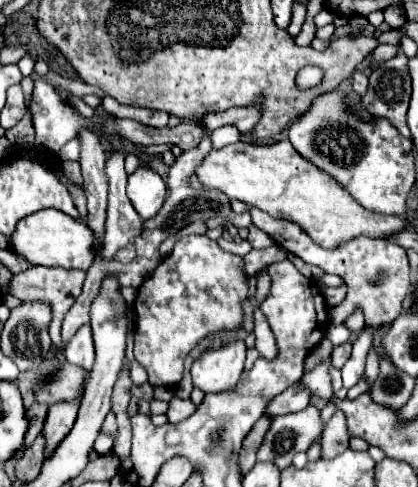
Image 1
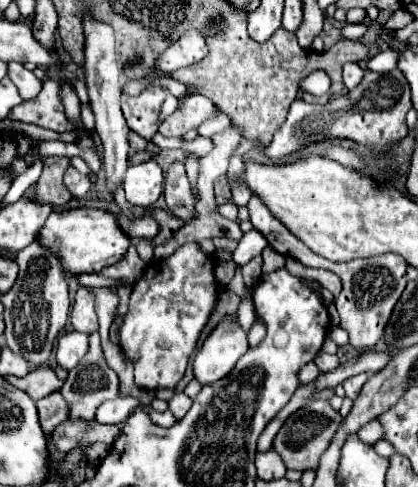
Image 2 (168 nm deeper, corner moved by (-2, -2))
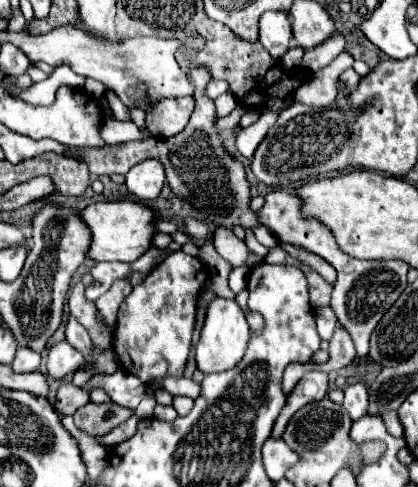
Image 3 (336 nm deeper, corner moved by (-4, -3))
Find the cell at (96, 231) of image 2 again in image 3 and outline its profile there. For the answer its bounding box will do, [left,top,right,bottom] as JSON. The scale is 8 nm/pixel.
[80,200,158,262]

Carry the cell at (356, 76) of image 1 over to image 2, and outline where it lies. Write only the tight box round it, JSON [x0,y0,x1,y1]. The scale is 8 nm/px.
[344,63,364,91]

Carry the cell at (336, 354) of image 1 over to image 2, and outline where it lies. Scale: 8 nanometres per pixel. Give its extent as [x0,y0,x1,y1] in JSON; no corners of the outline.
[314,351,340,371]

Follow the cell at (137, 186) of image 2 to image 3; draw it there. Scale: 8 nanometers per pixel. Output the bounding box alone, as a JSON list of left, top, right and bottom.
[126,158,166,200]

